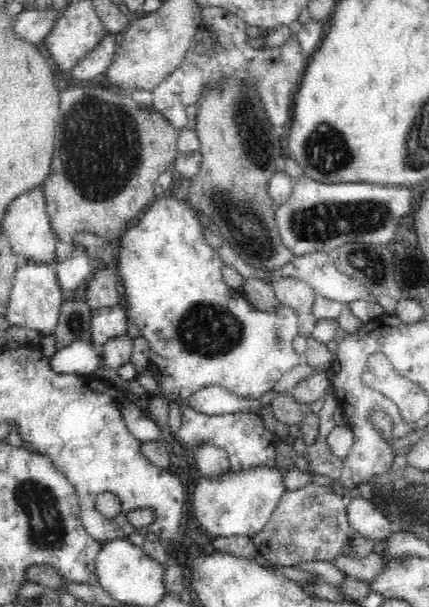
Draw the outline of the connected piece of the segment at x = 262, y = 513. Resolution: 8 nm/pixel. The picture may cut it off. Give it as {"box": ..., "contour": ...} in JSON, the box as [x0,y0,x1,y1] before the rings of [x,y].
{"box":[194,466,286,537],"contour":[[[277,466],[228,471],[220,477],[200,477],[194,489],[194,513],[204,531],[209,534],[252,537],[270,521],[286,490],[284,474]]]}

